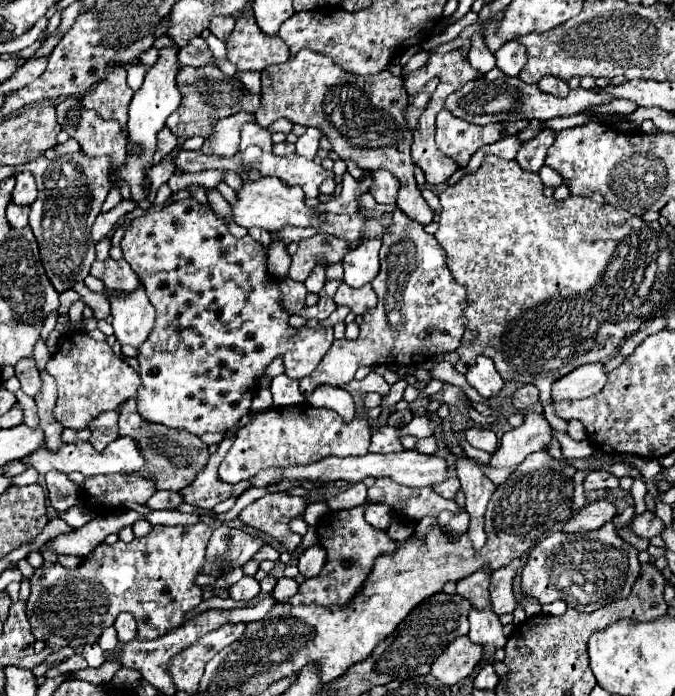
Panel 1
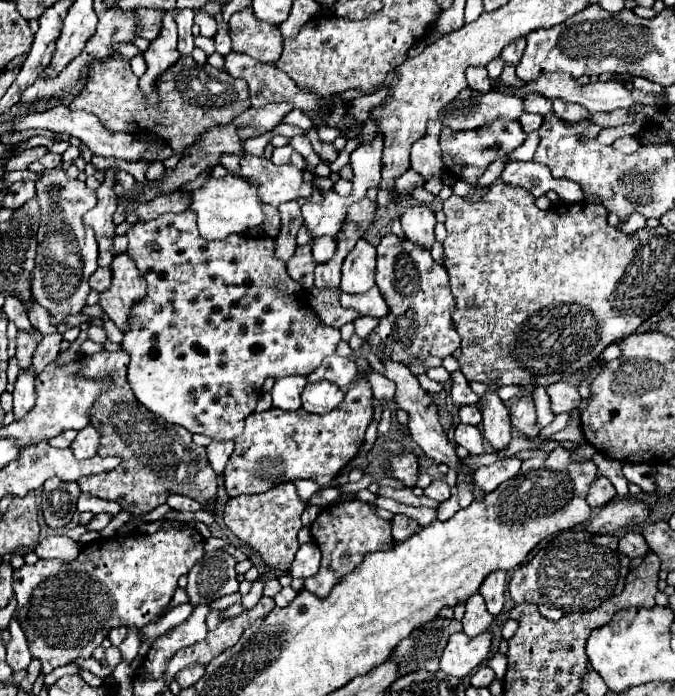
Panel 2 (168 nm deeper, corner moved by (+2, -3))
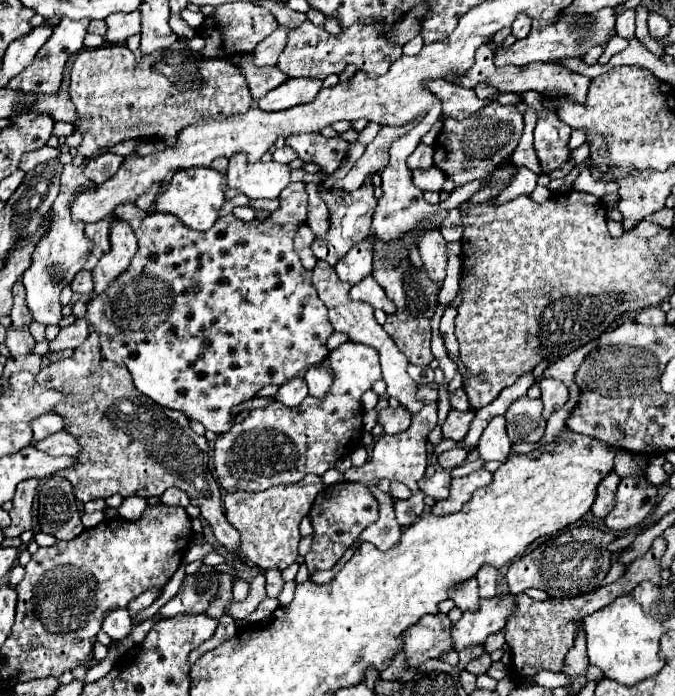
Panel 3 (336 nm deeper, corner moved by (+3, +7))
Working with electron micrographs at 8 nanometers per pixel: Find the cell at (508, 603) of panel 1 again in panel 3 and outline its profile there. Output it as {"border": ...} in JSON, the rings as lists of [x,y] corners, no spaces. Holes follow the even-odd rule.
{"border":[[[484,565],[478,573],[478,587],[480,587],[480,597],[482,599],[492,599],[496,595],[496,579],[498,579],[498,569]]]}

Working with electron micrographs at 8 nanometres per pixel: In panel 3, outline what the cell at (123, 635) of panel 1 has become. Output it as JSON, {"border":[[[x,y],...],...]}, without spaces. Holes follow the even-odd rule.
{"border":[[[118,609],[118,611],[110,611],[108,617],[104,619],[102,631],[108,633],[108,637],[112,641],[122,641],[128,637],[128,633],[132,631],[132,617],[128,613],[128,609]]]}

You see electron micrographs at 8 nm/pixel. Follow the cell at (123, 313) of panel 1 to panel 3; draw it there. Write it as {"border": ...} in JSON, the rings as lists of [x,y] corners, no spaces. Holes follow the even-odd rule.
{"border":[[[116,219],[116,223],[112,225],[110,229],[110,253],[104,255],[98,265],[92,269],[92,275],[94,275],[94,291],[96,295],[104,293],[104,289],[108,289],[108,285],[120,277],[120,273],[126,273],[136,249],[138,249],[138,243],[136,243],[136,235],[134,231],[128,227],[128,223]]]}

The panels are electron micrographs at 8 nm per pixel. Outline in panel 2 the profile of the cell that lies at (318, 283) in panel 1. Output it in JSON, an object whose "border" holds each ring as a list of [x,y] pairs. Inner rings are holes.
{"border":[[[321,237],[321,239],[313,239],[311,241],[313,245],[313,257],[317,263],[325,263],[333,257],[335,253],[335,237]]]}

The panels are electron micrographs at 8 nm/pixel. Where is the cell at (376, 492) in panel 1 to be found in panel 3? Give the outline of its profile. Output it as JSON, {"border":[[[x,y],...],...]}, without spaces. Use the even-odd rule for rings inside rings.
{"border":[[[392,481],[392,483],[390,483],[390,495],[396,497],[396,499],[408,499],[408,497],[412,495],[412,491],[410,491],[404,483]]]}

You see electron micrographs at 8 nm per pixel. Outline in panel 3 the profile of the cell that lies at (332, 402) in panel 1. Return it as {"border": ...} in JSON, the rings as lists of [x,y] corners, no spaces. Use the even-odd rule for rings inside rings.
{"border":[[[324,367],[308,369],[304,379],[308,383],[310,397],[316,397],[316,399],[324,399],[328,395],[328,389],[332,387],[332,375]]]}

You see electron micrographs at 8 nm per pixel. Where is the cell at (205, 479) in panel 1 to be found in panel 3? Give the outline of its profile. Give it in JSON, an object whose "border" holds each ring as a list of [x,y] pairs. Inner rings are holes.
{"border":[[[170,487],[160,499],[162,499],[164,505],[180,505],[180,507],[188,507],[188,505],[190,505],[188,493],[184,493],[184,491],[178,489],[178,487]]]}

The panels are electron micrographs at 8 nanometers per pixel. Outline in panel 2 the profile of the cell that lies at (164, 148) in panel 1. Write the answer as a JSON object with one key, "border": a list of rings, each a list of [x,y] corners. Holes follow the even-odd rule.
{"border":[[[63,105],[49,109],[49,111],[43,111],[43,113],[27,113],[21,119],[13,121],[11,131],[23,131],[23,129],[48,129],[60,134],[69,134],[71,137],[81,139],[95,155],[119,157],[119,159],[125,159],[125,161],[139,159],[139,153],[143,153],[149,147],[149,141],[139,141],[135,135],[105,131],[105,127],[101,127],[101,122],[92,113],[71,111],[71,109]]]}

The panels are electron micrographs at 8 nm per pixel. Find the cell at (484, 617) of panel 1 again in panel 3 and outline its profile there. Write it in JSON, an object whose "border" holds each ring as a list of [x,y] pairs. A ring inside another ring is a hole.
{"border":[[[468,579],[462,585],[458,585],[452,593],[450,599],[456,603],[460,611],[476,611],[480,609],[480,597],[478,597],[478,583],[476,579]]]}

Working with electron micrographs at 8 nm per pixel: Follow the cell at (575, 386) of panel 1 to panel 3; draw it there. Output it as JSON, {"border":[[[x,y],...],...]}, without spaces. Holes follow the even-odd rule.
{"border":[[[542,379],[538,385],[542,389],[542,401],[544,401],[542,415],[548,419],[552,411],[560,409],[568,401],[568,387],[556,379]]]}

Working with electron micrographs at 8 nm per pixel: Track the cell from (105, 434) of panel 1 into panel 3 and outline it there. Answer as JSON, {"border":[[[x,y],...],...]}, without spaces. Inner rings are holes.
{"border":[[[58,431],[52,437],[46,437],[44,441],[38,441],[34,445],[50,455],[78,455],[80,453],[80,443],[76,441],[76,437],[70,437],[70,433],[64,433],[64,431]]]}

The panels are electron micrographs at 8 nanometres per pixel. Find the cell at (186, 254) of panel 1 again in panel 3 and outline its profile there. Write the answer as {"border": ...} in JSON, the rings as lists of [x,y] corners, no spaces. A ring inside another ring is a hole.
{"border":[[[298,181],[298,183],[290,183],[288,189],[284,189],[284,193],[280,195],[280,209],[276,209],[266,221],[254,219],[252,223],[244,223],[244,221],[236,219],[234,215],[226,215],[226,217],[220,217],[216,221],[216,225],[212,225],[210,231],[200,233],[196,229],[188,229],[186,225],[180,225],[180,219],[172,217],[172,213],[150,213],[150,215],[146,215],[142,225],[136,229],[138,253],[134,255],[128,271],[124,275],[120,275],[106,289],[106,293],[96,295],[88,303],[86,319],[88,319],[90,325],[94,325],[96,333],[100,335],[102,355],[106,359],[118,359],[120,363],[124,363],[128,367],[132,379],[134,379],[136,389],[140,393],[148,395],[158,405],[182,411],[188,419],[200,421],[208,431],[214,431],[216,435],[228,433],[228,429],[232,429],[232,425],[234,425],[234,417],[230,415],[232,407],[252,399],[268,383],[274,383],[274,385],[286,383],[288,379],[292,379],[292,377],[304,373],[306,369],[318,365],[330,353],[328,347],[326,347],[326,341],[334,333],[334,329],[328,323],[328,309],[318,299],[316,289],[312,287],[312,281],[310,281],[312,271],[306,271],[302,267],[298,255],[292,249],[294,233],[296,233],[298,225],[302,225],[306,221],[306,203],[308,203],[306,183]]]}

